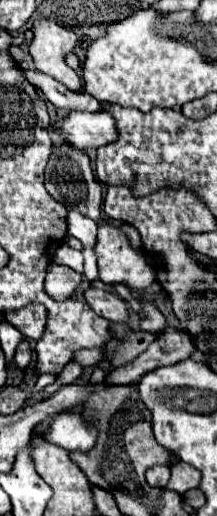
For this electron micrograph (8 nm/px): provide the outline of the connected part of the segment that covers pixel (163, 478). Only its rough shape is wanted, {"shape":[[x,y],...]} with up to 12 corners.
{"shape":[[154,465],[146,479],[154,487],[166,487],[168,465]]}

